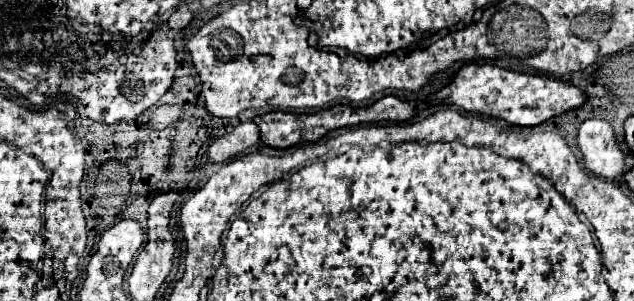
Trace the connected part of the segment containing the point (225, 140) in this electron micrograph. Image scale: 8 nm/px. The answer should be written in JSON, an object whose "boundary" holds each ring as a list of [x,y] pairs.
{"boundary":[[[253,121],[237,125],[231,133],[215,139],[209,147],[209,159],[215,163],[225,163],[249,147],[259,145],[259,127]]]}

